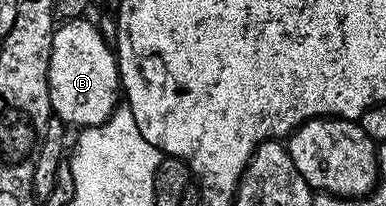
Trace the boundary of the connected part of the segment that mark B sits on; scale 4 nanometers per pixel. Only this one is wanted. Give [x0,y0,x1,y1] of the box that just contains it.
[48,17,120,128]

